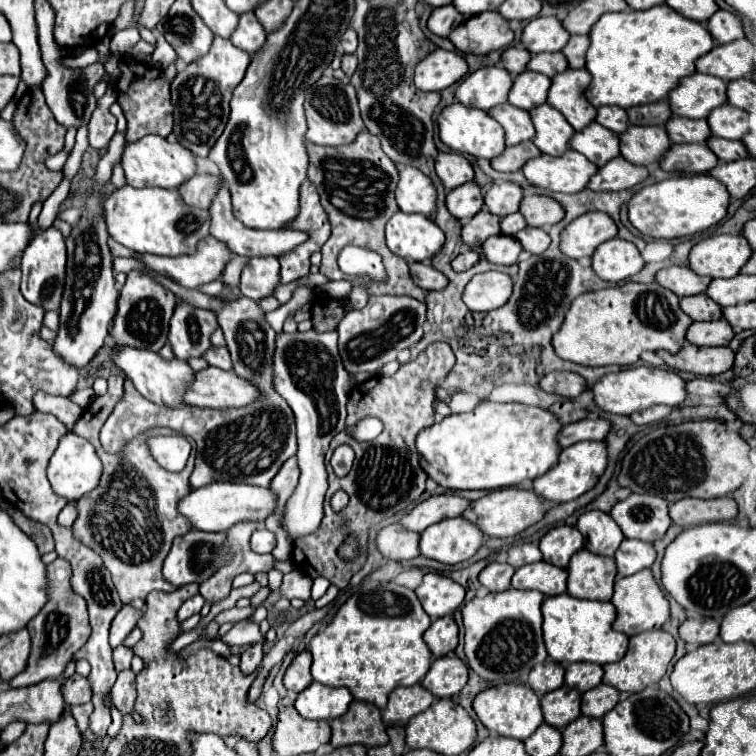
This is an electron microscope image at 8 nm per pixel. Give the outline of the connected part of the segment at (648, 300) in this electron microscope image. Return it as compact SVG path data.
M625 283L621 287L609 287L601 291L591 291L579 295L571 309L565 315L563 327L553 337L555 353L567 361L579 365L633 365L639 361L643 351L659 351L665 349L669 353L677 353L685 343L685 333L693 319L685 315L679 307L679 297L669 289L663 289L659 283Z

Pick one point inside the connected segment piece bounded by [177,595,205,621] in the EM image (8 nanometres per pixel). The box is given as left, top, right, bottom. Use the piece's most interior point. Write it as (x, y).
(191, 606)

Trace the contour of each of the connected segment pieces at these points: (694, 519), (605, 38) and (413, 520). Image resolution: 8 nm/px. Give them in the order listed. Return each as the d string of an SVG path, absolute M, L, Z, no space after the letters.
M733 497L719 499L689 499L677 501L669 507L671 519L679 527L691 527L699 523L717 523L731 521L737 517L737 503Z
M655 5L645 11L629 9L619 13L605 13L595 23L589 37L591 37L591 47L587 51L587 71L593 75L593 81L587 89L587 99L595 107L619 105L623 109L629 109L635 105L661 101L679 85L683 77L693 75L695 61L715 47L715 39L711 37L705 25L679 15L669 5Z
M433 495L419 505L415 505L403 519L401 525L411 531L425 531L429 525L439 523L449 517L459 517L469 505L469 499L463 499L459 495Z

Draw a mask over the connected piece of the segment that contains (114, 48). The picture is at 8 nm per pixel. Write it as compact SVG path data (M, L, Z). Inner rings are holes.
M129 27L123 31L115 31L115 35L111 37L111 53L115 57L123 57L129 49L129 45L135 45L139 41L139 31L137 27Z

